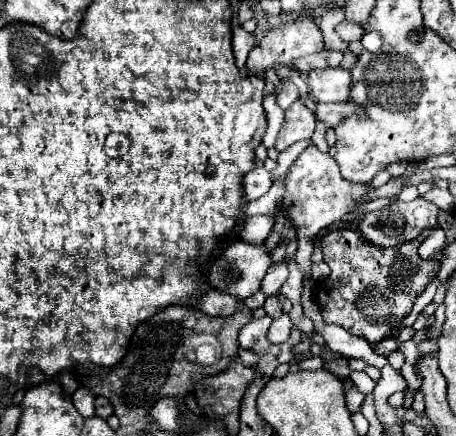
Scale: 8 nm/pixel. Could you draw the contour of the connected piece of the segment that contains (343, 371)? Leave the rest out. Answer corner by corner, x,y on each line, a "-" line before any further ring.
338,357
338,359
332,359
332,361
324,361
324,367
330,373
338,375
338,377
348,377
348,373
350,373
350,367
348,367
348,363
346,363
344,357

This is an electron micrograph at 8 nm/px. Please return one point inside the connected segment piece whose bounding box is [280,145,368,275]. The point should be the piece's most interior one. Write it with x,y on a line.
316,196

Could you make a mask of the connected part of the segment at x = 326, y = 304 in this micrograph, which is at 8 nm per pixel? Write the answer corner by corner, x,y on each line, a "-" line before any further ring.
334,229
320,239
324,261
330,265
330,275
316,285
316,299
326,323
344,327
352,335
364,337
368,343
378,343
384,335
402,323
412,311
416,297
436,277
440,261
422,259
418,255
420,239
412,239
396,247
376,247
368,243
356,229

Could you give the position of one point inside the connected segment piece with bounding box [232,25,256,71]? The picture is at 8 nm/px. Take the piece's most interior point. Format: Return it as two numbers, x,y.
243,42

